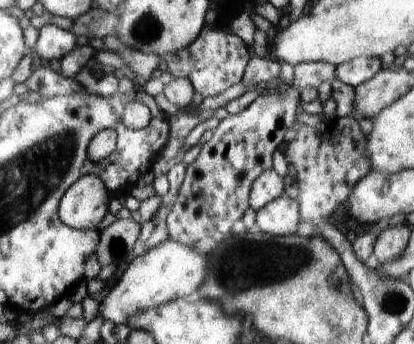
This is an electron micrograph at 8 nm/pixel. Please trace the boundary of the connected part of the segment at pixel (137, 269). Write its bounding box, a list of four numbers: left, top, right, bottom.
[98,239,207,324]

